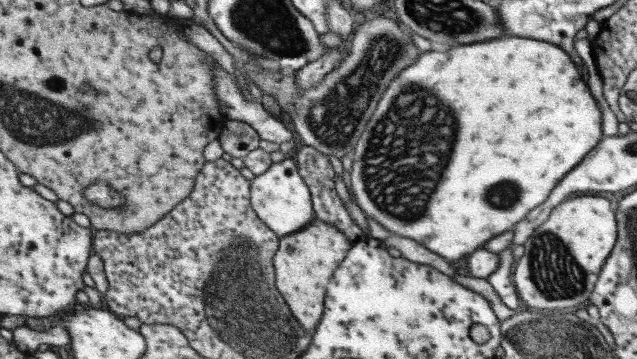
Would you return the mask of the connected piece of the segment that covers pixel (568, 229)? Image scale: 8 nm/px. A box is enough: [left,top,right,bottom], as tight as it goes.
[510,197,617,312]

